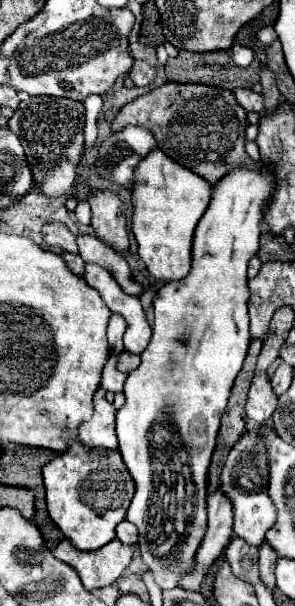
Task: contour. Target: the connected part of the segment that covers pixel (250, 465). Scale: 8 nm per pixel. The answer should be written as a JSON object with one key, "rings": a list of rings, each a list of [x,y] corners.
{"rings":[[[254,430],[246,432],[230,450],[222,468],[220,488],[230,496],[230,500],[234,500],[234,534],[252,546],[260,546],[276,520],[276,508],[270,496],[266,496],[266,456],[262,456],[262,448],[258,448],[258,440],[254,440]]]}

